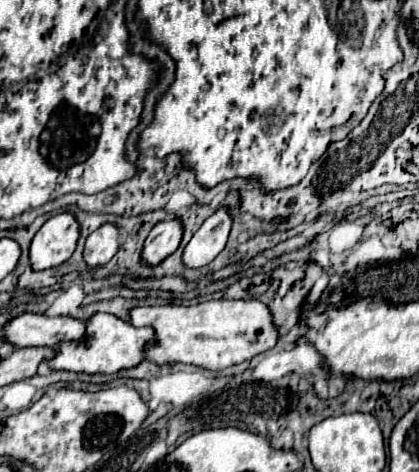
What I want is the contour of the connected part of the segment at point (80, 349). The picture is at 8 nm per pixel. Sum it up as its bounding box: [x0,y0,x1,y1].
[45,312,153,374]

